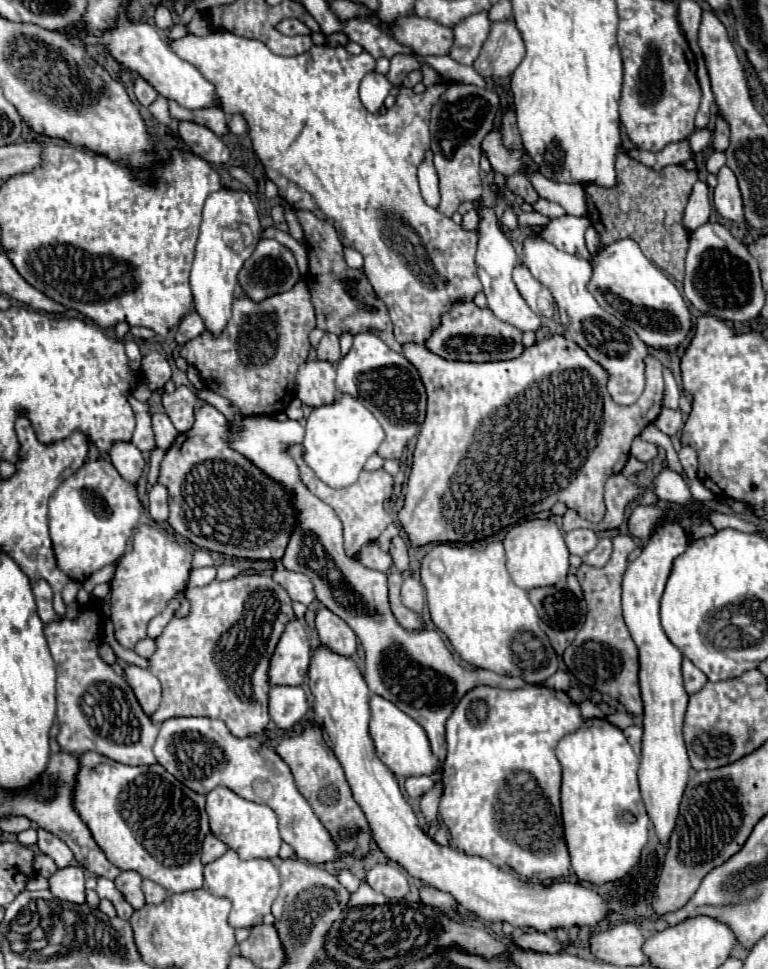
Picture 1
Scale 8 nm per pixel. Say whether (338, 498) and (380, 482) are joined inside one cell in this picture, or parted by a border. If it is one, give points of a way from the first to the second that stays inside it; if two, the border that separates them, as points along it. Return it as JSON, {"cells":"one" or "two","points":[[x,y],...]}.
{"cells":"one","points":[[361,499]]}

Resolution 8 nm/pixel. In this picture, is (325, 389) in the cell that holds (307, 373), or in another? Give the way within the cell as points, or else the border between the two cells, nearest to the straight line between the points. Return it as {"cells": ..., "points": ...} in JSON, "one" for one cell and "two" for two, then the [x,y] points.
{"cells":"one","points":[[318,384]]}

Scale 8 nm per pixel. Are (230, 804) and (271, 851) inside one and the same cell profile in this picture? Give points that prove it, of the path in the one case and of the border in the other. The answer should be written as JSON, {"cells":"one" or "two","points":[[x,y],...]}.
{"cells":"one","points":[[249,828]]}

